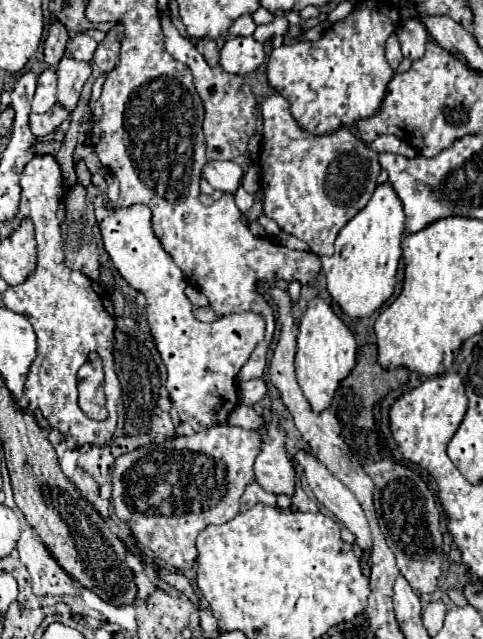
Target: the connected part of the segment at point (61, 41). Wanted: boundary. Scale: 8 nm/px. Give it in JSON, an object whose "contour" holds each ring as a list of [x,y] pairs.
{"contour":[[[54,19],[50,23],[50,29],[48,29],[48,37],[44,41],[44,59],[50,67],[56,67],[58,61],[64,57],[66,53],[66,45],[68,45],[68,29],[58,21]]]}

